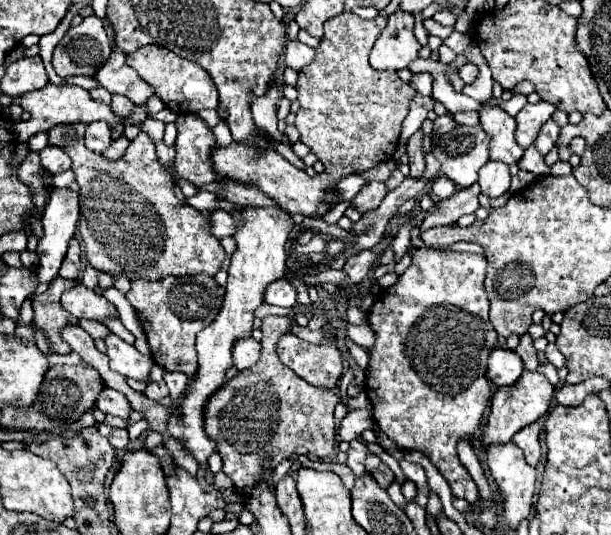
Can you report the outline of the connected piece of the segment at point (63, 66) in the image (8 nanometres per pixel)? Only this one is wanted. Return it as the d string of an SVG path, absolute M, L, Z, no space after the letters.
M86 17L86 19L82 19L80 25L70 27L66 31L66 35L62 37L62 41L56 45L54 57L52 57L54 71L60 77L68 77L68 75L94 75L100 69L100 65L104 65L106 59L110 57L110 47L112 47L112 43L110 43L110 39L106 35L102 19Z

